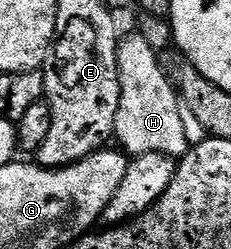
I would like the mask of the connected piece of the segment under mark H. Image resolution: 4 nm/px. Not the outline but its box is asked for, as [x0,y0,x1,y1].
[114,31,190,159]

